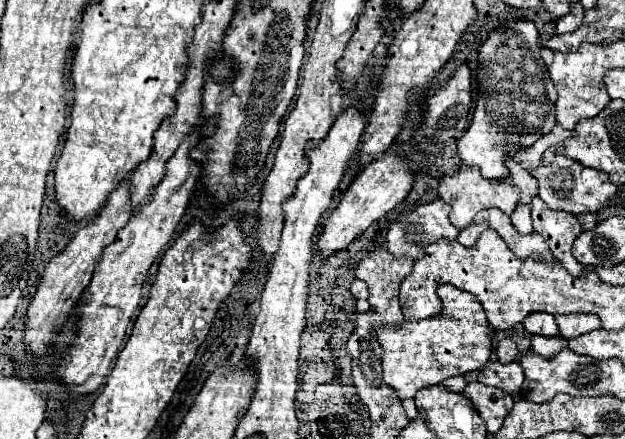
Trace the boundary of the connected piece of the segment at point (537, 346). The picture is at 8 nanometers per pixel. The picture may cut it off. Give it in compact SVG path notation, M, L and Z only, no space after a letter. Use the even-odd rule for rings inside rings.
M532 337L532 351L536 351L542 357L550 357L556 355L562 347L566 347L566 339L564 337Z

